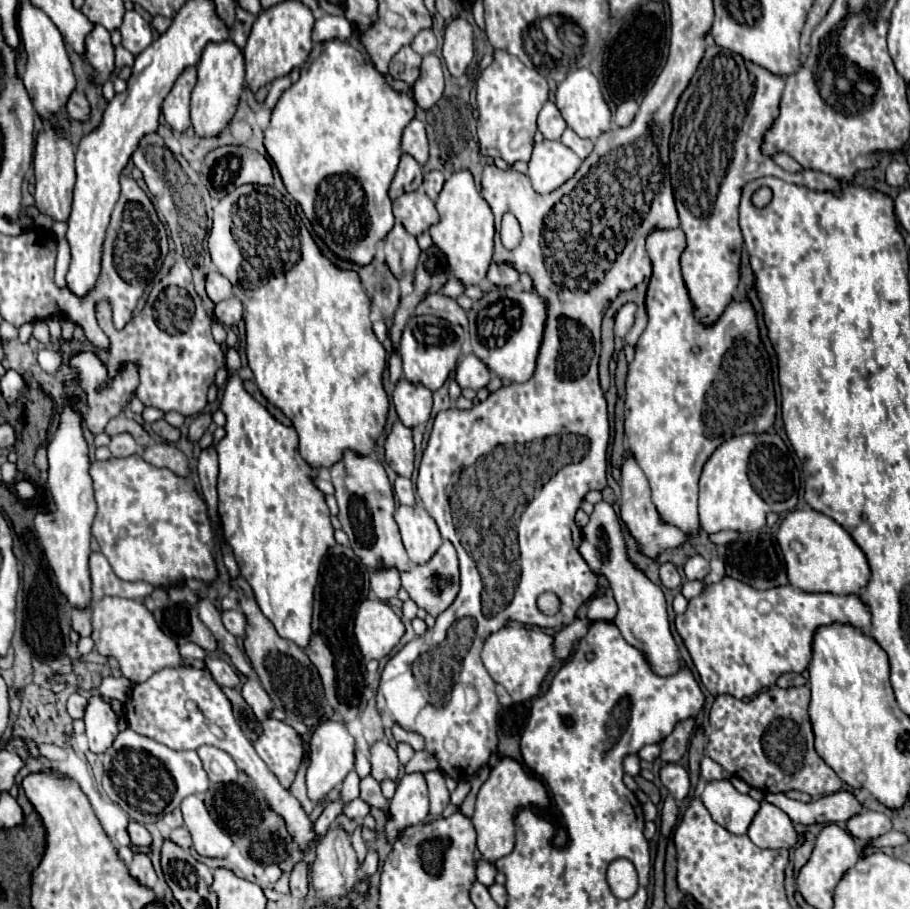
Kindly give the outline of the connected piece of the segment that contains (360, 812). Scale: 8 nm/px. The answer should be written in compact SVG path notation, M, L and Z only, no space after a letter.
M361 797L353 799L353 801L345 807L345 815L351 817L351 819L363 819L367 813L369 813L369 805L367 805Z

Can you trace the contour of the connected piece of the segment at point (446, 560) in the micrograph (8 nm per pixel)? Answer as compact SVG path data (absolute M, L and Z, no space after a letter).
M445 539L441 543L441 547L437 549L437 553L427 563L413 565L409 571L403 571L401 583L407 589L409 597L429 615L437 617L439 613L443 613L455 601L455 597L459 593L459 561L457 561L457 551L455 551L453 543Z

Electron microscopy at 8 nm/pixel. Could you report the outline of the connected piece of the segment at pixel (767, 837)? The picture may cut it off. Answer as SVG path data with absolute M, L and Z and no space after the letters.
M761 801L761 807L747 829L747 835L757 847L791 849L797 845L797 833L787 813L779 811L779 807L767 801Z

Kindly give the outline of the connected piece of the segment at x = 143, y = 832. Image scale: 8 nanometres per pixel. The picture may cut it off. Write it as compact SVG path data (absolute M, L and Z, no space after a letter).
M129 821L127 831L129 831L129 837L131 837L133 845L145 845L145 847L151 845L151 835L149 835L149 831L141 823Z

